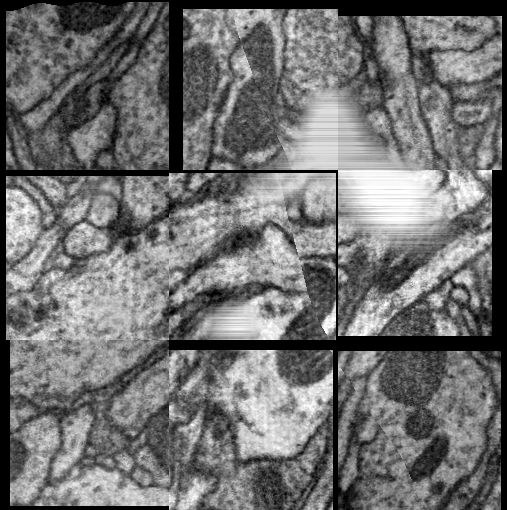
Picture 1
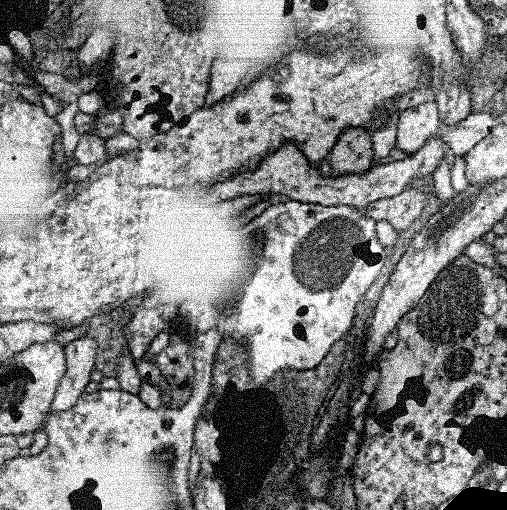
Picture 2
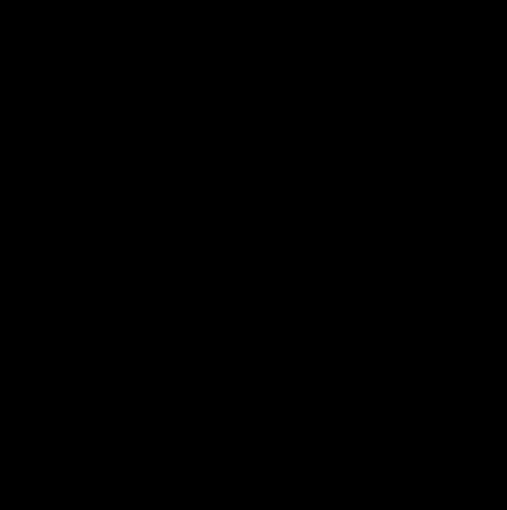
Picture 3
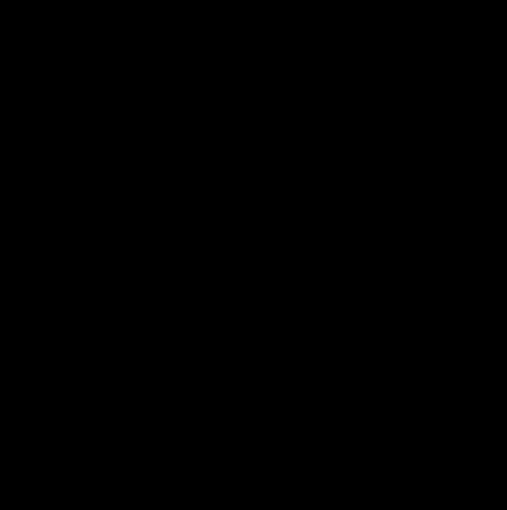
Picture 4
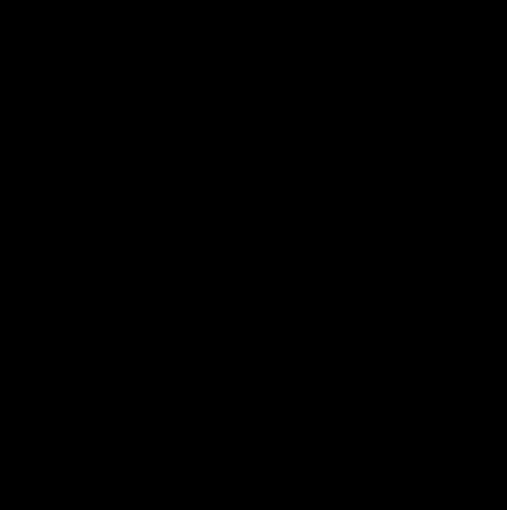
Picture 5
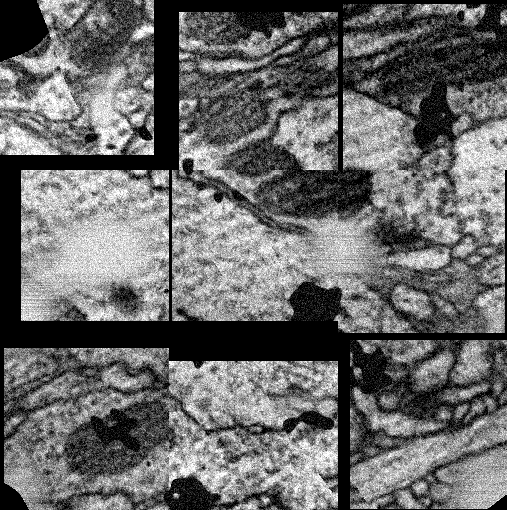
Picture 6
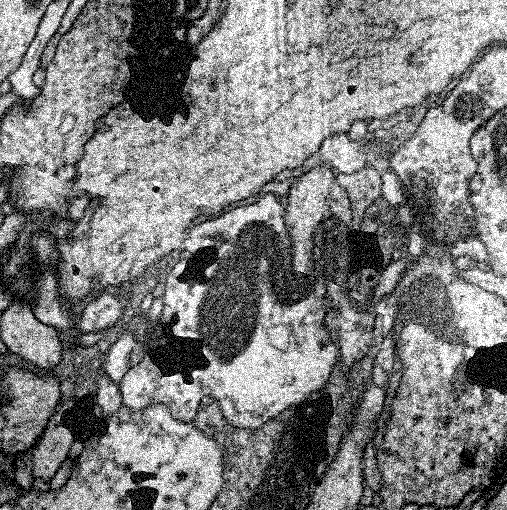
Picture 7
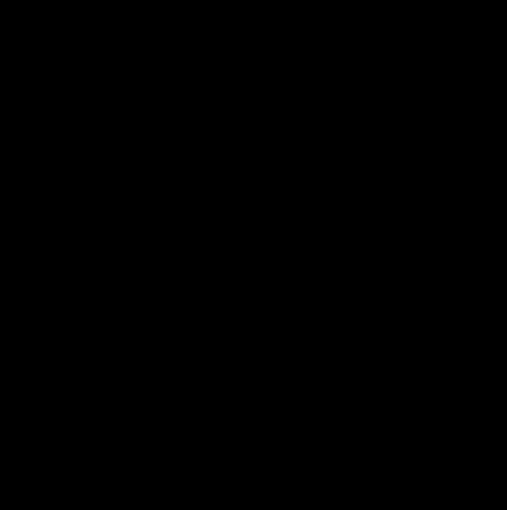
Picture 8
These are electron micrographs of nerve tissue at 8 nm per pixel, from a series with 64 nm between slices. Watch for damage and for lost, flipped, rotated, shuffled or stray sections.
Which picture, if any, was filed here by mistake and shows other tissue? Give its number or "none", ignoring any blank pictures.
none

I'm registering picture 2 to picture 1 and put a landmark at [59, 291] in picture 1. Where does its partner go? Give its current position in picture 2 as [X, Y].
[68, 205]

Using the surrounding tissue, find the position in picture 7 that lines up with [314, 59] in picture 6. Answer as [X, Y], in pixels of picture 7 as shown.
[372, 367]

